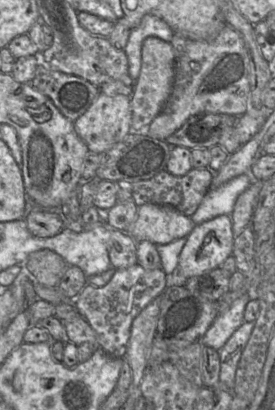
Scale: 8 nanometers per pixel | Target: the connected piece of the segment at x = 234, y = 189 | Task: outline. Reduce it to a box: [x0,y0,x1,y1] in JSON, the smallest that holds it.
[190,173,252,225]

